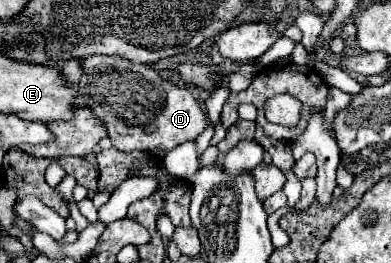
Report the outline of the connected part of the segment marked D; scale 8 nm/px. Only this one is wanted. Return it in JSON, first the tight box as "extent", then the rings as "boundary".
{"extent":[78,55,206,151],"boundary":[[[94,55],[84,59],[84,75],[78,81],[78,95],[84,99],[86,107],[102,117],[102,121],[106,121],[108,137],[112,145],[120,151],[170,151],[186,141],[196,141],[198,135],[206,129],[206,115],[188,89],[182,89],[172,81],[162,79],[158,71],[148,65],[136,65],[134,61],[122,57]]]}

